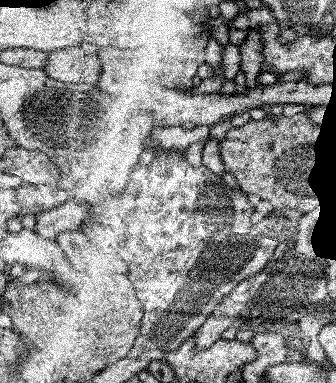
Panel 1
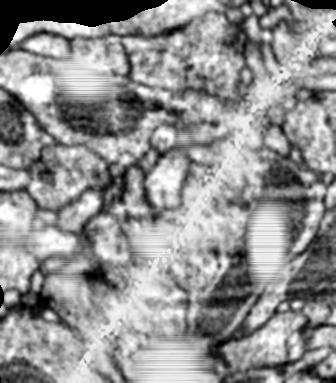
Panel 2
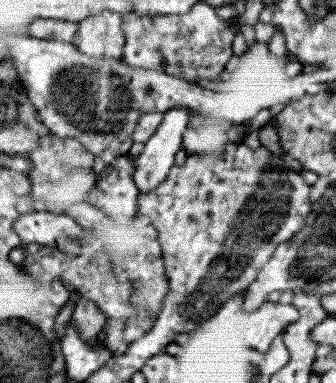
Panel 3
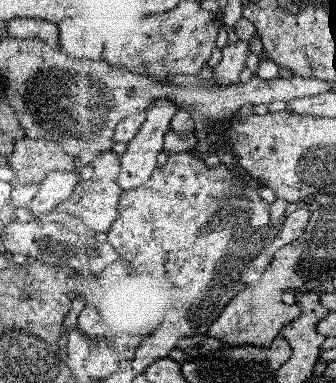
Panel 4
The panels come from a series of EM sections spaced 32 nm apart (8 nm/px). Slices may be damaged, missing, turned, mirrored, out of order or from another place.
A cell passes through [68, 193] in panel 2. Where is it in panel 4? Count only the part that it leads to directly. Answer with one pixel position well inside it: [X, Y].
[33, 159]

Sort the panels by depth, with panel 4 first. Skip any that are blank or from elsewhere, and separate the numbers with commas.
4, 3, 1, 2

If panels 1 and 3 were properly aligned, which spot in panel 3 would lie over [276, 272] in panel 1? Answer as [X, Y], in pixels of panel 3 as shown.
[310, 239]

